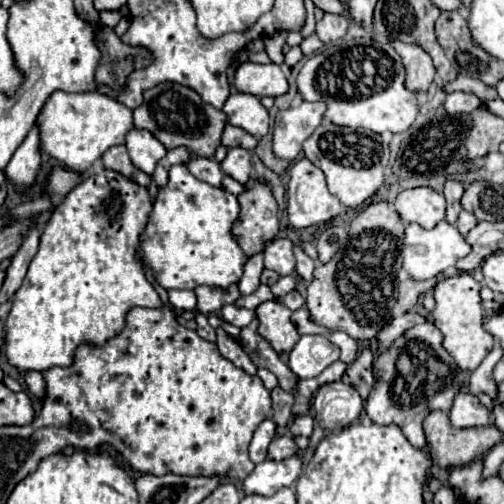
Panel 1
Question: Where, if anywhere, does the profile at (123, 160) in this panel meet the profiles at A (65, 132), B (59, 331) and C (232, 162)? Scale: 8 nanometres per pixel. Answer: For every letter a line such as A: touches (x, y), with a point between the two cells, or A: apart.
A: touches (110, 148)
B: touches (126, 177)
C: apart

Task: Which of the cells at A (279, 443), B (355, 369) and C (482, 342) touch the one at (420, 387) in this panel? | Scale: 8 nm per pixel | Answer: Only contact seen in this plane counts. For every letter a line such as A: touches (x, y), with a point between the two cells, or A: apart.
A: apart
B: touches (373, 377)
C: touches (445, 348)

